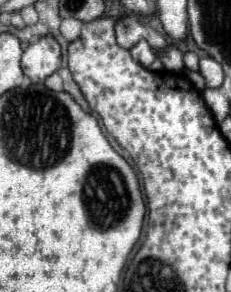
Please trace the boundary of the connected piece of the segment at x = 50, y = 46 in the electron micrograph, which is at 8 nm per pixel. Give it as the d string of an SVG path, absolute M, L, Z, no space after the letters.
M42 37L30 43L22 55L22 71L32 83L42 83L54 71L58 71L62 59L60 45L52 37Z

